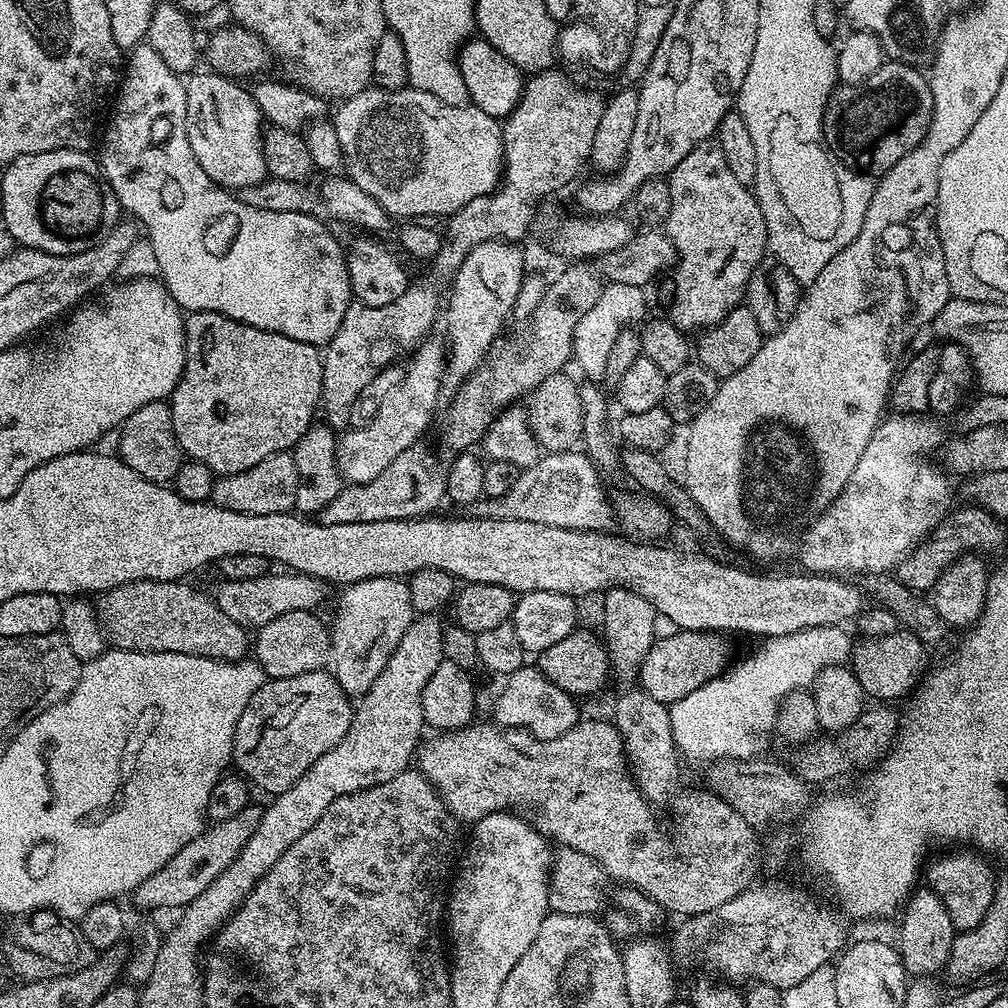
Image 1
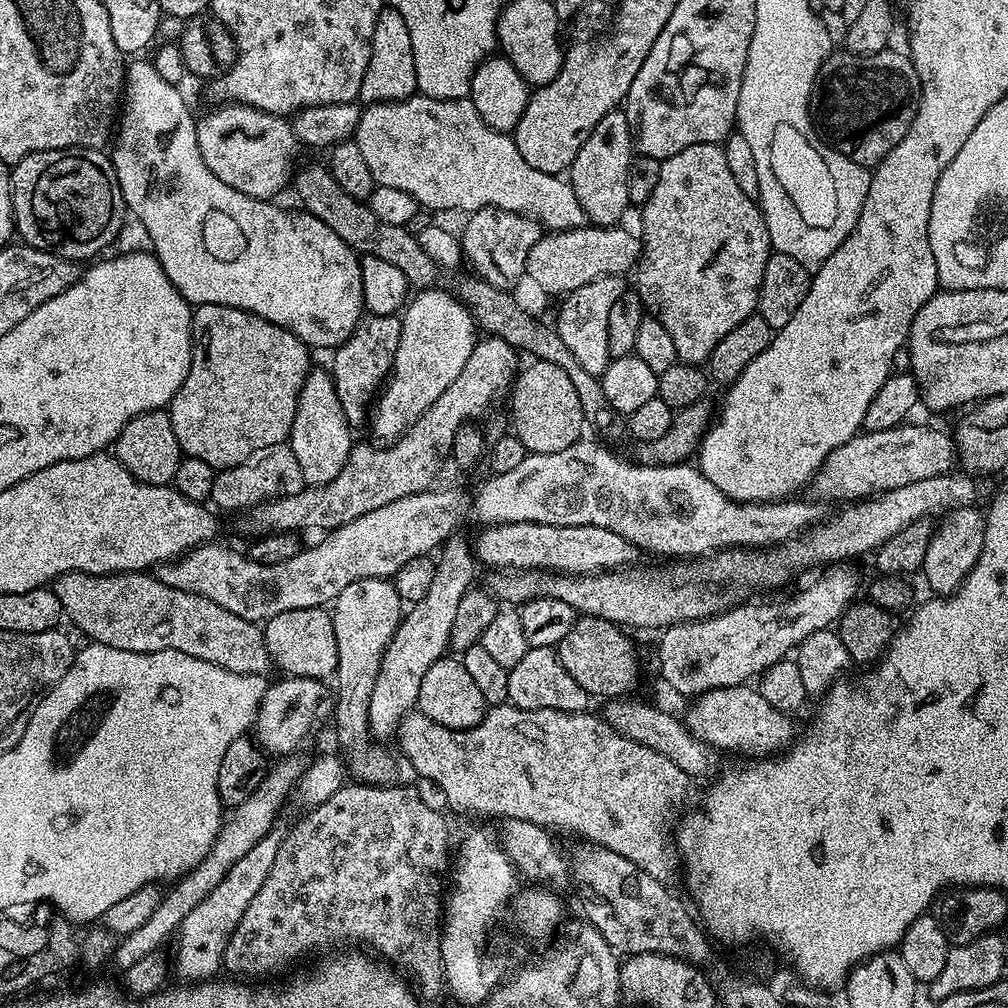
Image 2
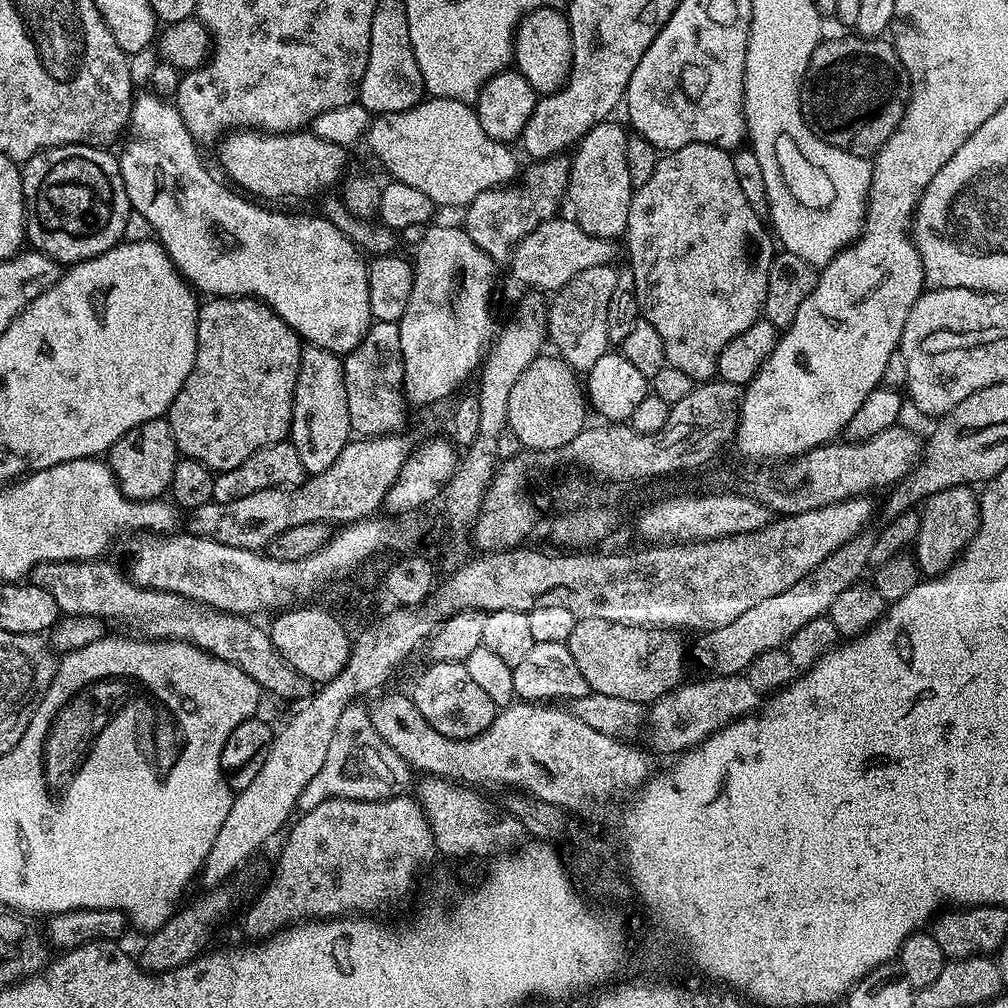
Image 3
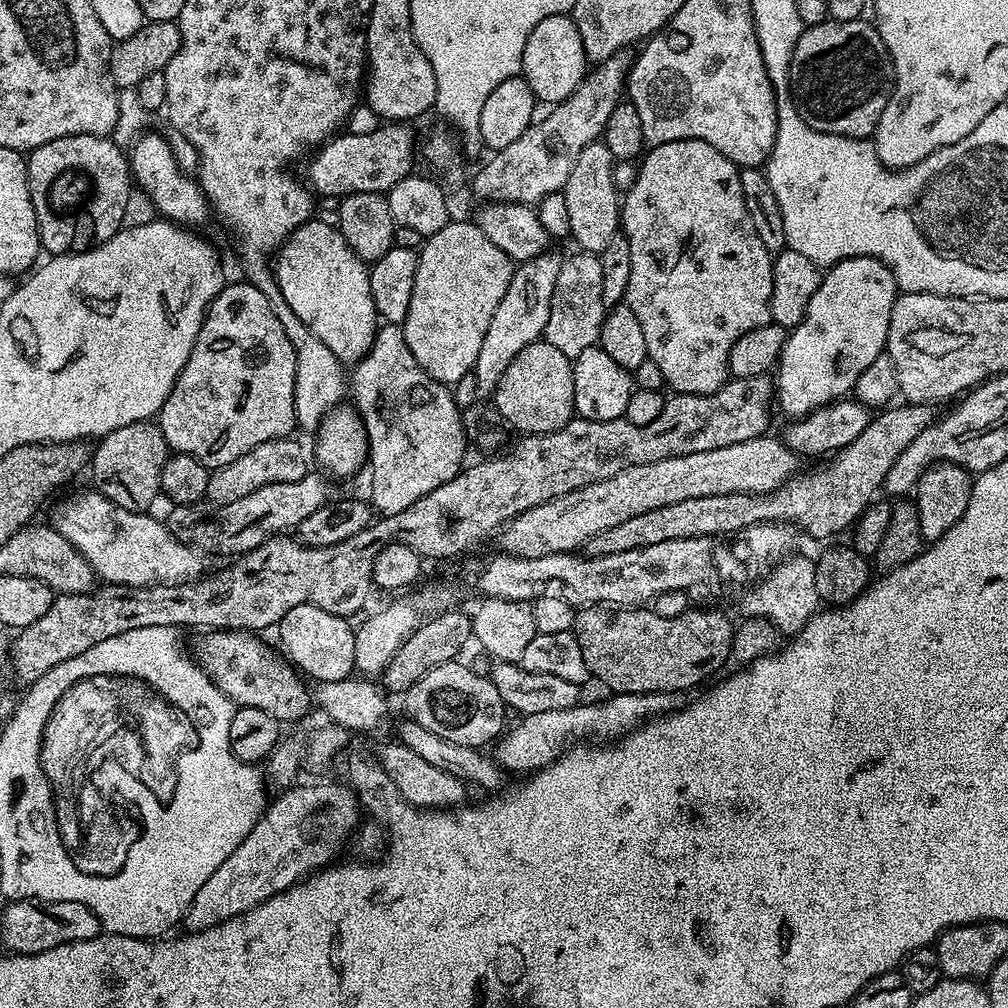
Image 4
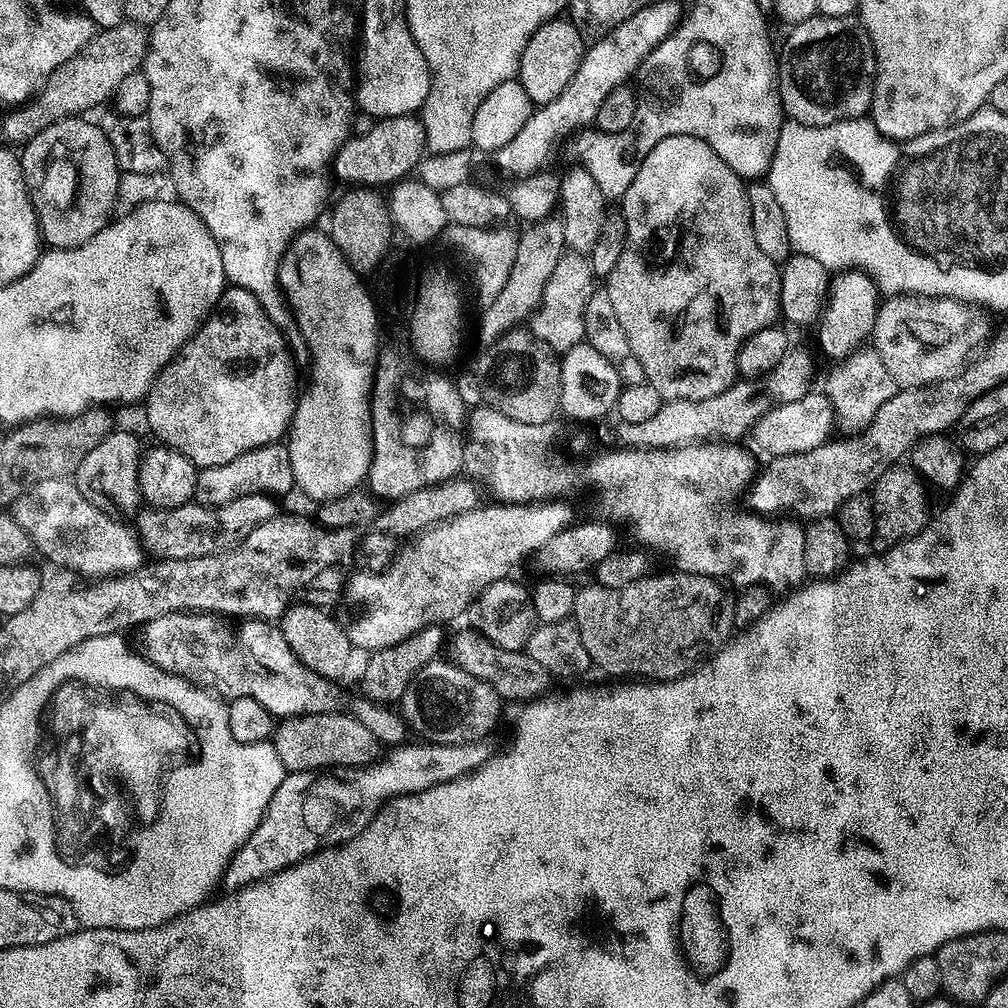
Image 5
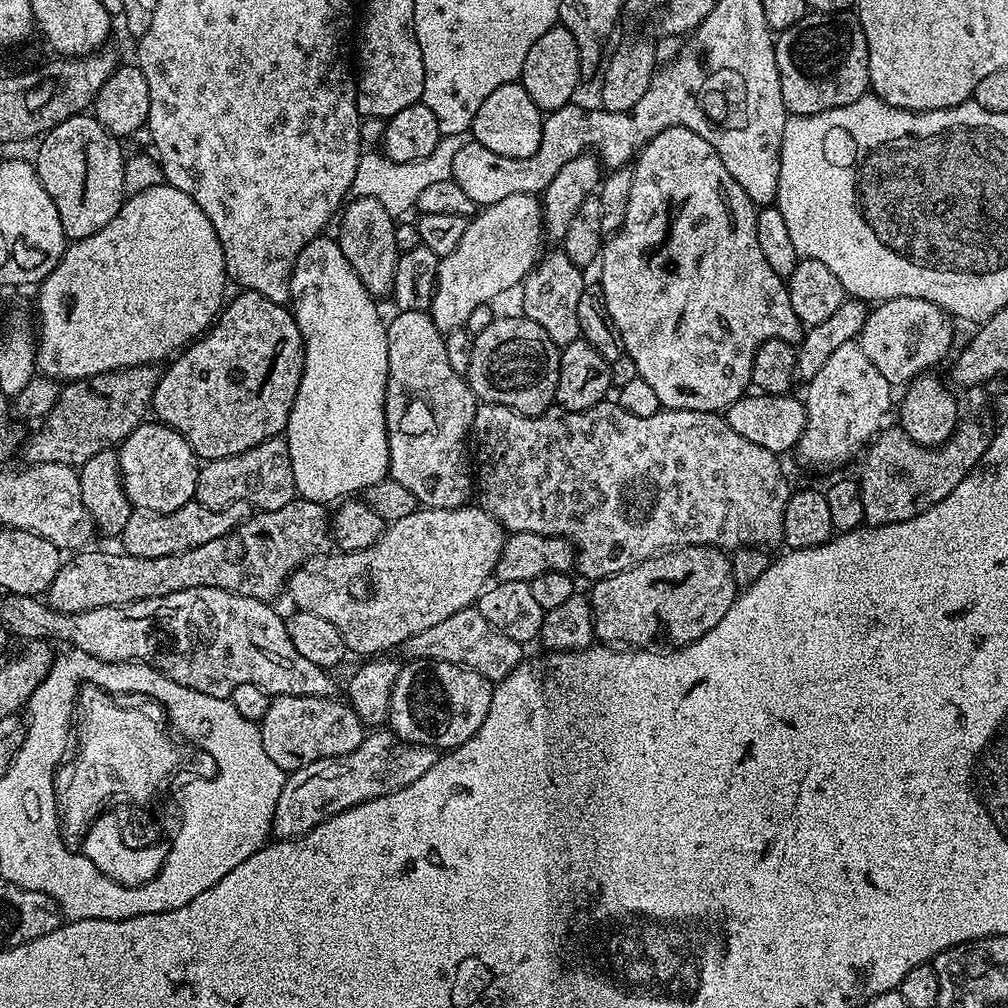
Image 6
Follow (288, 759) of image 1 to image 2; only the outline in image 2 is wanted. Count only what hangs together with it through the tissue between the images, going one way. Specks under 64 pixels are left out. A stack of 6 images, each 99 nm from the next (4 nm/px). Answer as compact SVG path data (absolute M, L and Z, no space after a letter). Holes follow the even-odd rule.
M289 676L280 678L280 681L269 683L268 689L264 692L264 696L260 699L260 705L256 710L254 719L254 739L265 753L267 751L272 758L288 758L293 755L295 748L300 748L304 744L304 739L312 732L312 727L316 724L316 719L324 712L324 703L329 703L330 696L324 693L325 685L319 680L311 680L310 678L302 678L301 676Z

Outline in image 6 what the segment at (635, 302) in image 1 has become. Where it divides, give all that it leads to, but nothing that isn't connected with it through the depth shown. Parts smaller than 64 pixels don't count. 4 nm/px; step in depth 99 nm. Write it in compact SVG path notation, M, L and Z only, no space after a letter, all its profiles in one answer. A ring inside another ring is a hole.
M562 250L545 251L538 263L522 281L524 288L523 315L529 316L557 346L563 346L581 339L578 326L578 298L582 298L582 290L586 287L585 273Z

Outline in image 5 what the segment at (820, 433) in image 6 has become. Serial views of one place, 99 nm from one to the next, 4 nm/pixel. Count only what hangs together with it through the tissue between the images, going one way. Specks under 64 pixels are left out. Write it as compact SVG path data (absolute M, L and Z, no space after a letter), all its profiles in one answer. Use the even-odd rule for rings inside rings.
M871 346L848 353L837 364L840 365L825 378L822 391L832 407L835 423L839 430L841 428L841 433L859 433L875 418L882 402L886 402L897 392L898 386L894 378L890 378L890 370L882 366L882 358L878 358L876 349Z

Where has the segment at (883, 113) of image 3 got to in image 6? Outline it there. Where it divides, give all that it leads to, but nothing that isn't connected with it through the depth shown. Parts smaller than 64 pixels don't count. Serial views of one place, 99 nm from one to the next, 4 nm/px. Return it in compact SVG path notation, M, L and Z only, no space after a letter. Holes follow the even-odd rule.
M809 11L797 24L783 29L775 37L775 41L778 82L782 86L785 112L793 116L822 114L826 110L853 104L854 101L861 100L869 91L870 58L866 46L866 34L859 20L851 15Z

